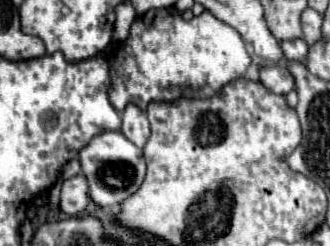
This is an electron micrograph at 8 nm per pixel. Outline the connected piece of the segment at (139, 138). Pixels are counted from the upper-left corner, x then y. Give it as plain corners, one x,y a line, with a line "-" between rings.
128,105
122,113
122,133
138,147
144,147
146,139
150,137
150,123
142,109
136,105

